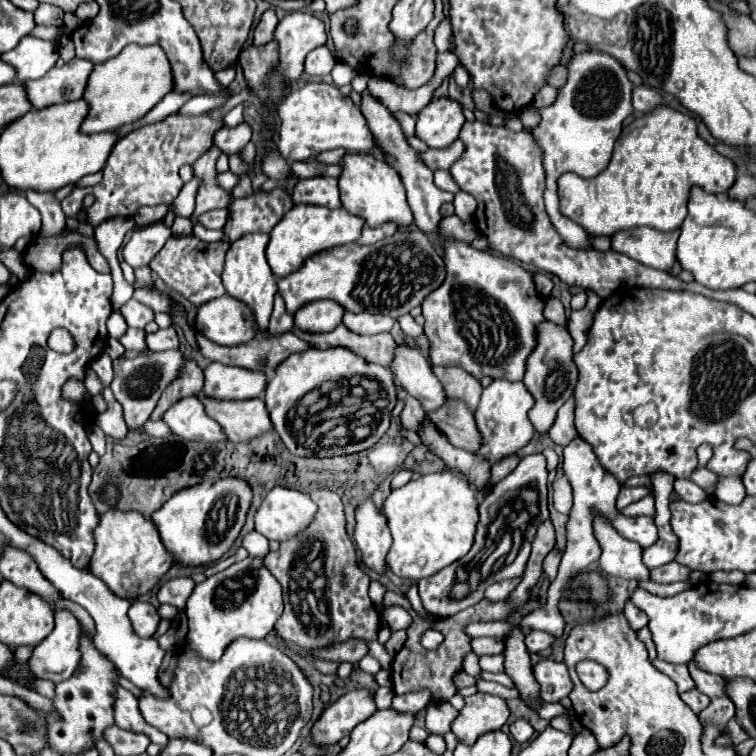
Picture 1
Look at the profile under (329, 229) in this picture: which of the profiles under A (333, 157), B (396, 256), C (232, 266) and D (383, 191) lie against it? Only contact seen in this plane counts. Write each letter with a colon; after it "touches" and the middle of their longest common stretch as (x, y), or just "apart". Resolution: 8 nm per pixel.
A: apart
B: touches (315, 254)
C: touches (266, 258)
D: touches (354, 214)

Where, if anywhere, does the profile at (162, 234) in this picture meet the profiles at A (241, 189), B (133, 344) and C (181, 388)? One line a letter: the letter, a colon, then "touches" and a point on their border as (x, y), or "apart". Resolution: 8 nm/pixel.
A: apart
B: apart
C: apart

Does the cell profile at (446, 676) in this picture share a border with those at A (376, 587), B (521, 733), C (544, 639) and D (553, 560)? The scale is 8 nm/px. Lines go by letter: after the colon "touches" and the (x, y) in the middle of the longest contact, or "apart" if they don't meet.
A: touches (383, 598)
B: apart
C: apart
D: touches (544, 558)

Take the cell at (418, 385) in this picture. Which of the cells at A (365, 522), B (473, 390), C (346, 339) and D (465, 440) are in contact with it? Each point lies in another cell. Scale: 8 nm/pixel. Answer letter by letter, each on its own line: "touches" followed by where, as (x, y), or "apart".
A: apart
B: touches (439, 382)
C: touches (392, 357)
D: touches (438, 407)

